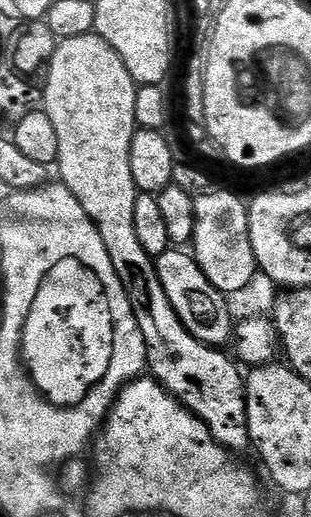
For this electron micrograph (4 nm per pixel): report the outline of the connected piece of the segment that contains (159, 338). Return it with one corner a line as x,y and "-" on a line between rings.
95,32
59,40
49,54
49,60
50,66
46,69
44,111
48,119
52,119
52,128
56,130
56,140
60,143
56,170
58,169
59,175
62,176
59,177
61,184
65,185
68,191
72,191
72,195
76,195
76,199
100,231
104,247
108,247
108,259
112,259
112,267
116,267
116,275
120,275
122,286
134,304
134,313
138,317
140,329
144,331
146,355
149,368
154,368
153,376
175,396
184,398
189,408
207,425
217,427
234,425
237,421
245,422
246,378
243,366
233,356
230,358
225,353
225,348
201,341
182,322
176,307
170,302
164,283
160,283
160,275
154,266
155,258
151,250
146,249
144,243
140,243
140,235
136,235
136,199
140,191
136,187
136,179
132,179
130,152
134,130
138,125
136,95
139,86
132,79
128,67
124,67
124,59
120,59
113,47

